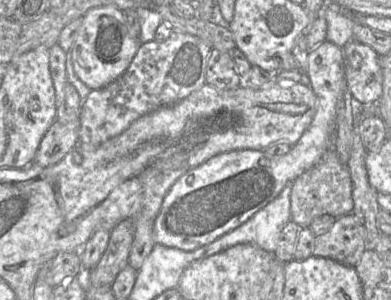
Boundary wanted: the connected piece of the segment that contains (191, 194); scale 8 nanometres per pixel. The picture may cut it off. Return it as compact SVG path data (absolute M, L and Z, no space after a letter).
M325 40L311 50L308 55L308 77L311 88L317 97L317 110L310 126L290 151L283 156L272 157L267 155L264 150L233 150L215 155L199 166L188 170L175 181L163 199L153 227L156 244L184 251L194 251L212 243L248 221L256 212L275 199L286 185L292 184L301 174L317 164L329 149L333 149L336 105L345 81L343 48Z

